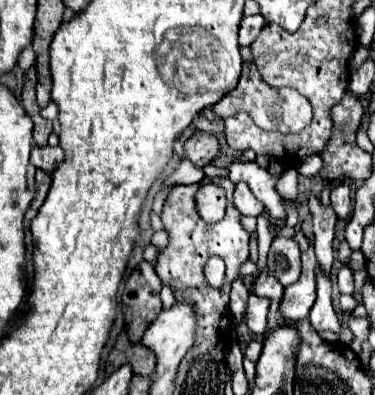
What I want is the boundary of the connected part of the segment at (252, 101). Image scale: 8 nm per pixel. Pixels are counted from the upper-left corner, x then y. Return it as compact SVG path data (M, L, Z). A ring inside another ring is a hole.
M249 46L241 48L241 56L243 56L243 74L241 80L237 84L235 90L231 90L227 96L223 96L223 100L219 100L213 110L217 114L217 118L227 118L235 112L251 112L251 118L255 120L255 124L259 128L265 130L277 130L283 134L289 132L301 132L309 122L311 122L311 104L305 96L301 96L299 92L283 86L283 88L273 88L269 84L265 84L263 76L259 74L255 62L253 62L253 54Z

